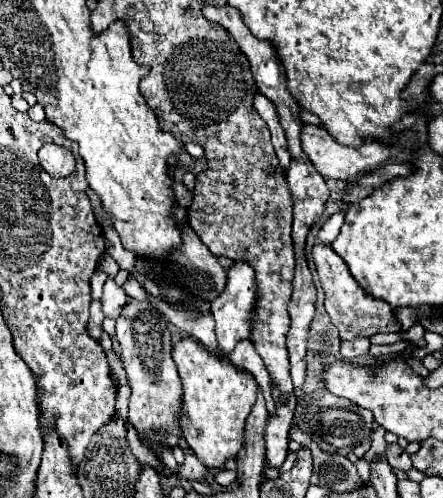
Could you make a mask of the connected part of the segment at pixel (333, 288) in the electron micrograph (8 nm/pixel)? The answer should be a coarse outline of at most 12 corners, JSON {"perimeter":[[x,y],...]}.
{"perimeter":[[330,245],[312,257],[344,341],[396,333],[386,301],[356,285]]}

